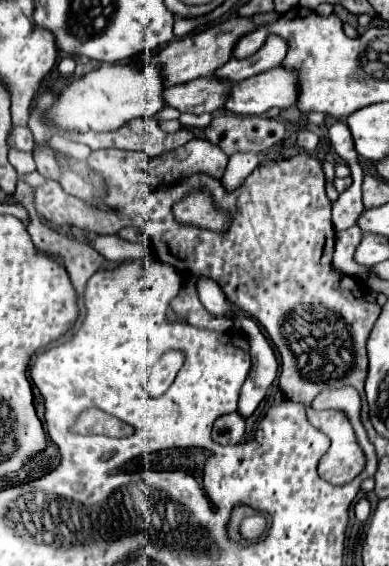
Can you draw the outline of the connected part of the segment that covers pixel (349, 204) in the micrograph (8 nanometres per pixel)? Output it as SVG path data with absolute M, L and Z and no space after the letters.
M352 183L350 189L346 189L338 201L332 205L332 223L336 225L336 231L348 229L354 223L358 223L362 215L362 183Z

